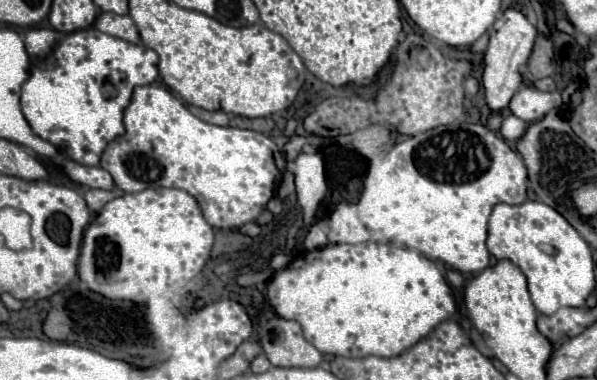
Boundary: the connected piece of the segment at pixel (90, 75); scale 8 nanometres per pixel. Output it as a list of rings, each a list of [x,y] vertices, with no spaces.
[[[94,27],[74,31],[48,55],[32,65],[28,81],[22,85],[22,113],[32,131],[60,147],[68,159],[82,165],[98,165],[102,151],[118,137],[124,135],[124,109],[130,105],[132,91],[138,85],[154,83],[158,79],[158,55],[146,45],[132,45],[124,39],[106,35]]]

